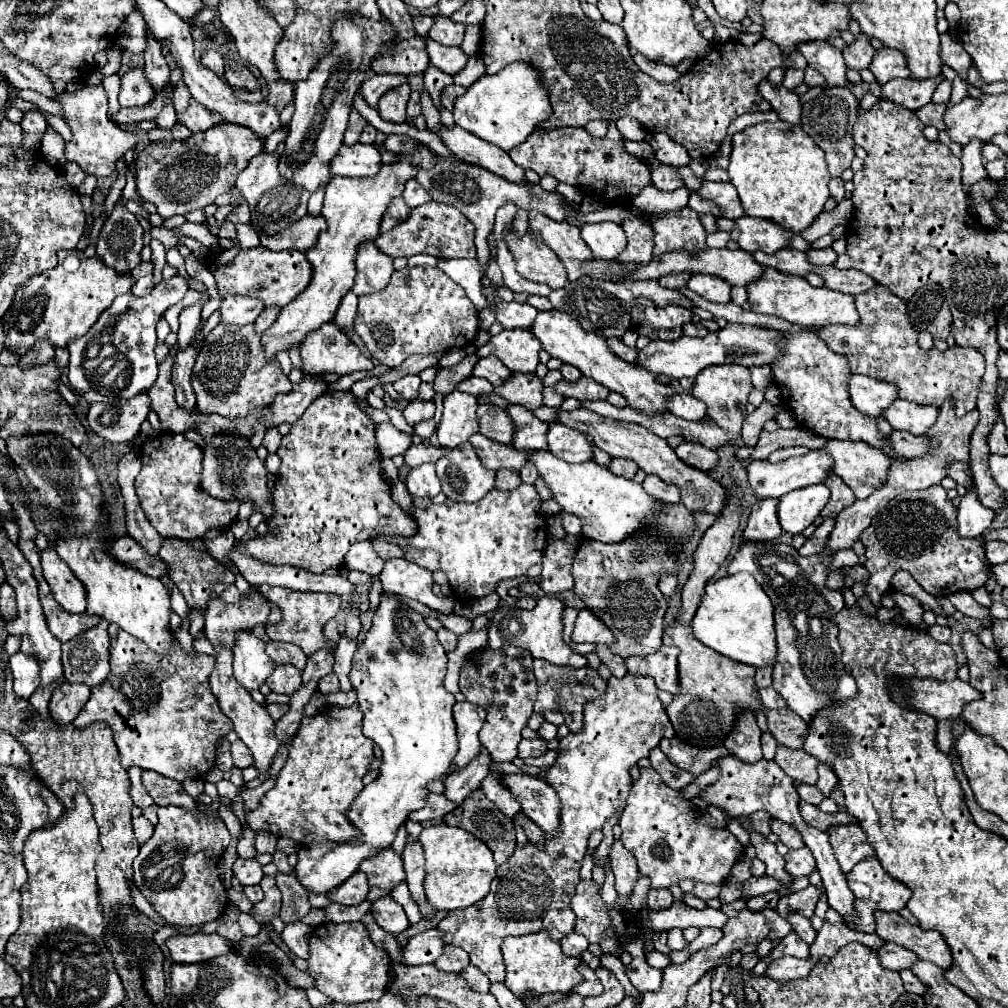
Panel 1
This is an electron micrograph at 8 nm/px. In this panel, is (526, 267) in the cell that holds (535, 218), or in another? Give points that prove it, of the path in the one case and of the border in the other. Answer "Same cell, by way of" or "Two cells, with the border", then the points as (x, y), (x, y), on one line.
Two cells, with the border (528, 232), (542, 239), (543, 243), (557, 254), (557, 257), (565, 266), (568, 281)

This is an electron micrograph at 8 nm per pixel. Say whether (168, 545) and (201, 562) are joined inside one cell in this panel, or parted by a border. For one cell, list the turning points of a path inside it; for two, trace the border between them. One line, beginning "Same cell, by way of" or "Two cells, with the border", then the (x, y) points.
Same cell, by way of (182, 561)

